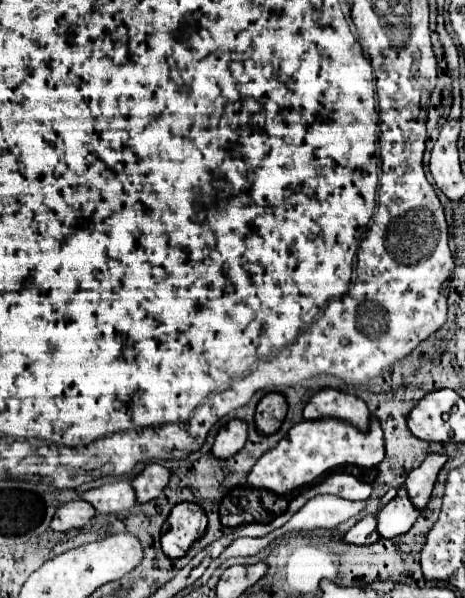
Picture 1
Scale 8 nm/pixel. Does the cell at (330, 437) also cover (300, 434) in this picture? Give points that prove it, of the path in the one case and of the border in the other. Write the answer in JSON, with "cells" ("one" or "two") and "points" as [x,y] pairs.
{"cells":"one","points":[[314,439]]}

